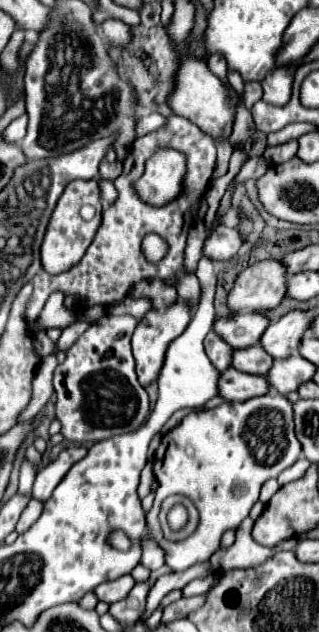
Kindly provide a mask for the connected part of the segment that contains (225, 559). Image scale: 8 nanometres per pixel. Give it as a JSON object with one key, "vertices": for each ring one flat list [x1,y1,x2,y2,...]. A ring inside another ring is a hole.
{"vertices":[[247,517,242,520,242,524,236,530,236,542,230,548,220,548,212,558,210,564,214,568,214,572,228,572,234,568,252,568,256,564,262,564,268,560,268,556,274,556,280,550,294,550,298,540,288,540,282,542,274,548,264,548,260,544,254,542,254,538,250,536,252,532,252,520]]}

